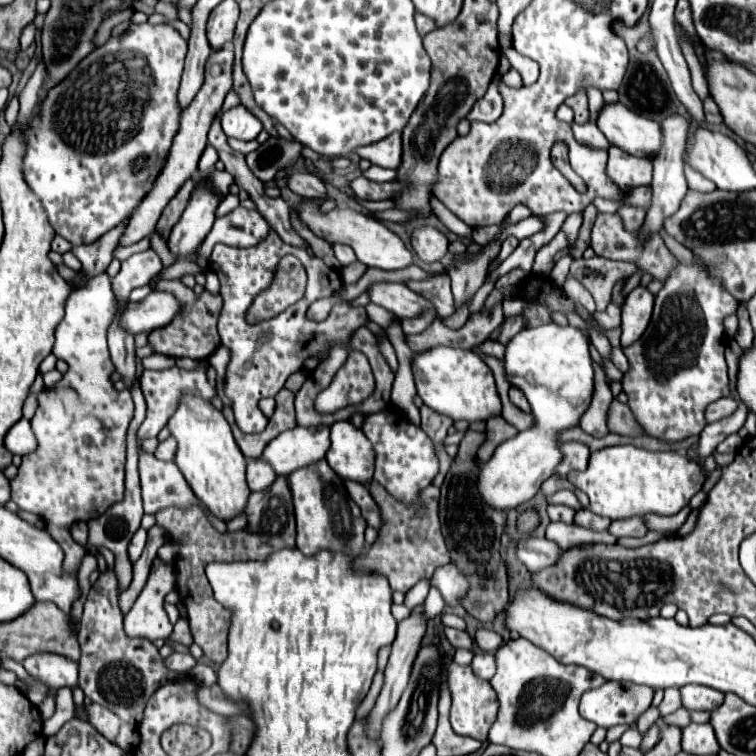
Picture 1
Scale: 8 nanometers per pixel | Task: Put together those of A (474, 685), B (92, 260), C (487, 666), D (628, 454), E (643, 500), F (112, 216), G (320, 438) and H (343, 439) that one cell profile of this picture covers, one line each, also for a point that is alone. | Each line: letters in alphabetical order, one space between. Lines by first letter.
A
B
C
D E
F
G
H

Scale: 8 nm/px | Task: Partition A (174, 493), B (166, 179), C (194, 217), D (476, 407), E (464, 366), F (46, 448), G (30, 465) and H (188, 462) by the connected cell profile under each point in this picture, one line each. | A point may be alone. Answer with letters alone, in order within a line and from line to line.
A
B
C
D E
F G
H

